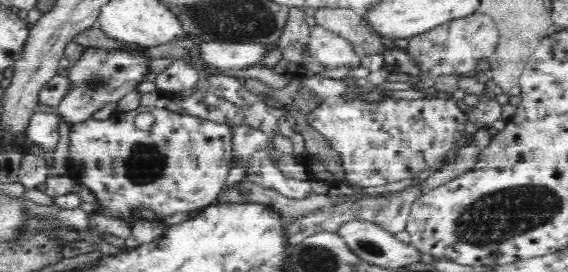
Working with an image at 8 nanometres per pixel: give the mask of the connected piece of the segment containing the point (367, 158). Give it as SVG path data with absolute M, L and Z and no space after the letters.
M302 69L296 73L283 74L289 81L305 75L305 85L323 95L323 104L304 114L307 128L320 136L329 151L337 154L341 174L331 172L320 153L309 154L306 166L310 180L327 182L330 186L347 188L375 187L409 178L409 168L419 176L427 168L443 163L446 153L464 134L465 112L453 99L393 99L379 102L354 102L341 98L347 84L341 80L315 74Z

